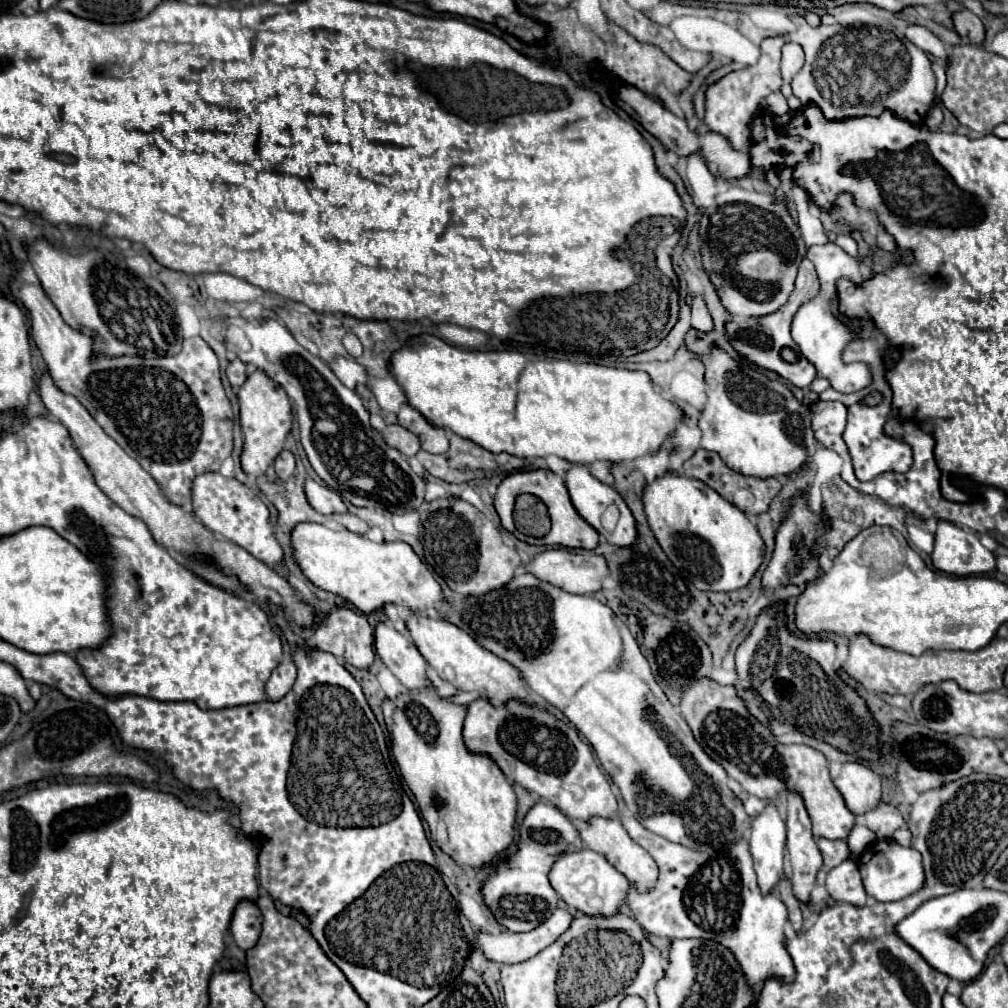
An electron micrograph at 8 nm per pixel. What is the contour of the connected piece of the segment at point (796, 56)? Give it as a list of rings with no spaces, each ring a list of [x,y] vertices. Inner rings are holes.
[[[787,42],[782,48],[781,76],[783,84],[781,92],[789,98],[791,96],[791,80],[803,66],[803,48],[799,44]]]

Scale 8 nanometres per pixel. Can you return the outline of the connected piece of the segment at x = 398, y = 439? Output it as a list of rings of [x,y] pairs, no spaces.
[[[393,424],[393,426],[387,426],[383,430],[383,438],[385,442],[391,446],[391,448],[397,448],[401,454],[405,456],[415,456],[419,450],[421,450],[421,442],[419,438],[409,432],[407,428],[399,426],[399,424]]]

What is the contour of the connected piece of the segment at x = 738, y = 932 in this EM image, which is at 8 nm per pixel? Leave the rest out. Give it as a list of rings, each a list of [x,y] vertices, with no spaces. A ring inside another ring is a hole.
[[[625,816],[621,822],[629,836],[641,844],[641,848],[645,848],[659,866],[659,880],[655,888],[639,894],[631,886],[625,900],[645,932],[667,936],[671,940],[717,938],[719,944],[729,948],[737,958],[747,984],[753,988],[753,1002],[757,1002],[767,980],[795,980],[793,960],[785,946],[787,908],[775,892],[761,896],[745,840],[729,844],[729,848],[711,848],[707,852],[697,852],[649,832],[635,818]]]

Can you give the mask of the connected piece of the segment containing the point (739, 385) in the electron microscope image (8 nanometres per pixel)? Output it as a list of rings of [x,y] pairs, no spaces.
[[[717,350],[709,356],[709,364],[705,370],[707,384],[707,404],[699,418],[699,428],[703,432],[701,448],[713,450],[733,468],[735,472],[749,474],[755,478],[773,478],[773,476],[789,476],[797,474],[805,468],[807,458],[815,454],[817,440],[811,430],[809,410],[795,400],[791,390],[779,380],[769,380],[761,368],[751,368],[747,360],[731,358],[723,350]]]

